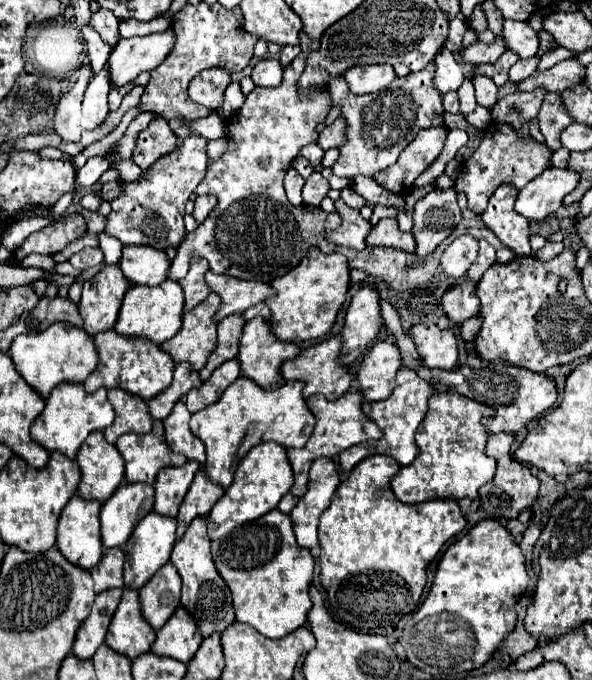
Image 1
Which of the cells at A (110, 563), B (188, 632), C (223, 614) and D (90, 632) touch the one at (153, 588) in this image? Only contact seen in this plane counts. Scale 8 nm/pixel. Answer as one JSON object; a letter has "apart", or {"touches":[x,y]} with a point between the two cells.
{"A":"apart","B":{"touches":[168,619]},"C":{"touches":[180,580]},"D":"apart"}

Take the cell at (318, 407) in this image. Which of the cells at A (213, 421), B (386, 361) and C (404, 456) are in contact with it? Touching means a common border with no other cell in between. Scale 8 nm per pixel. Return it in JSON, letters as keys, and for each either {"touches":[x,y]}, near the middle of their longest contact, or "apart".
{"A":{"touches":[313,426]},"B":{"touches":[361,395]},"C":{"touches":[371,421]}}

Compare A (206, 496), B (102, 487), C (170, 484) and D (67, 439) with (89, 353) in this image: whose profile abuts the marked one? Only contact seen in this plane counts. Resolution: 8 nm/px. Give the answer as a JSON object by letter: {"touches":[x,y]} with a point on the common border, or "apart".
{"A":"apart","B":"apart","C":"apart","D":{"touches":[63,383]}}

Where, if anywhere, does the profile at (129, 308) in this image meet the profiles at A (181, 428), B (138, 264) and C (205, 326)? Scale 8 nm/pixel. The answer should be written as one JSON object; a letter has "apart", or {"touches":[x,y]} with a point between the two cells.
{"A":"apart","B":{"touches":[149,285]},"C":{"touches":[176,333]}}

